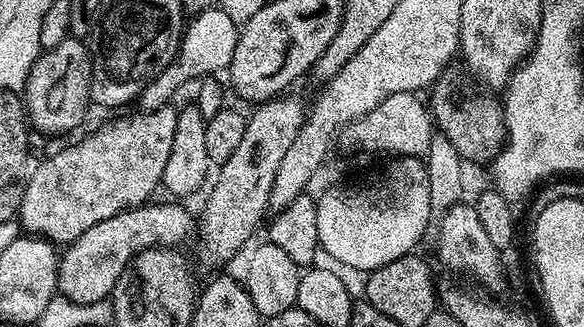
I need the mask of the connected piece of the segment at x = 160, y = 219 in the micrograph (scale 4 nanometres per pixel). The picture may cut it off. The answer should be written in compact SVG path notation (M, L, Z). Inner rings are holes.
M155 204L138 205L136 209L126 209L117 215L113 215L113 219L101 219L101 223L89 227L89 231L85 231L85 235L81 235L76 241L66 246L59 258L58 292L73 304L85 305L97 303L98 301L107 301L111 296L113 287L123 277L124 273L128 272L129 266L134 262L138 253L156 247L182 246L182 241L190 233L192 236L193 233L193 217L191 221L190 211L183 206L186 204Z

